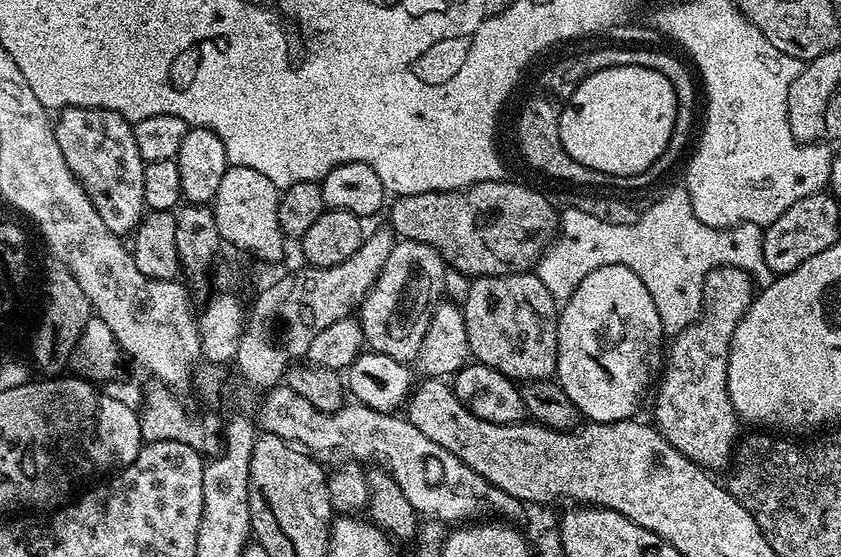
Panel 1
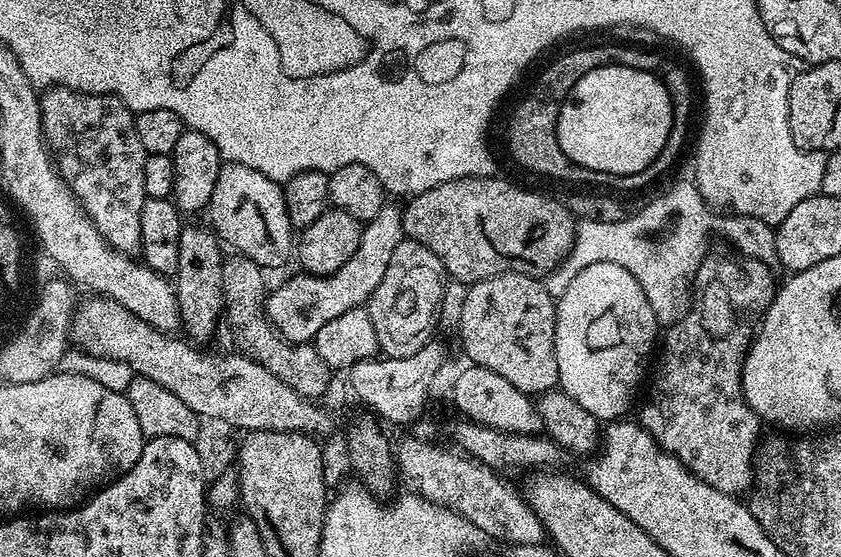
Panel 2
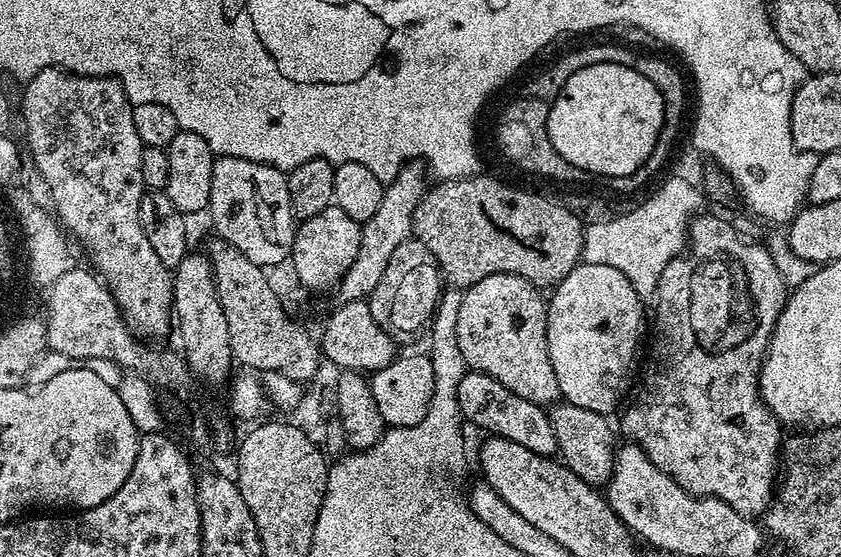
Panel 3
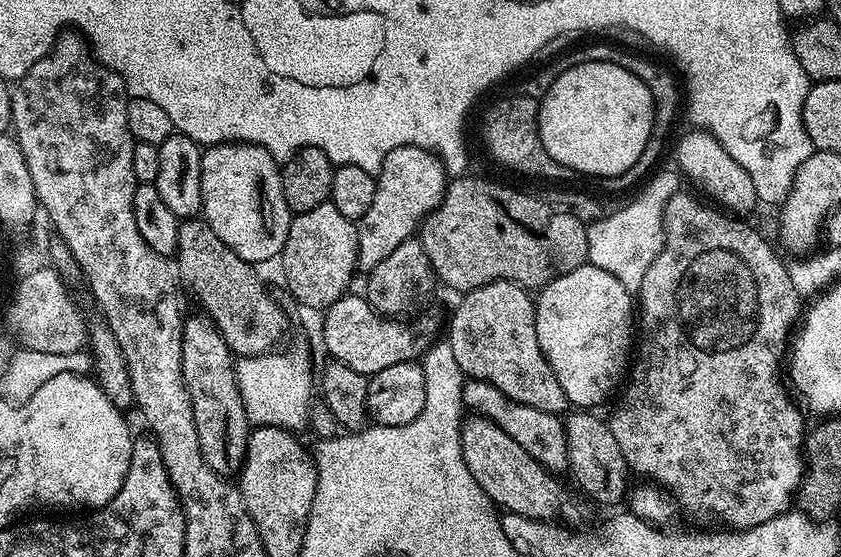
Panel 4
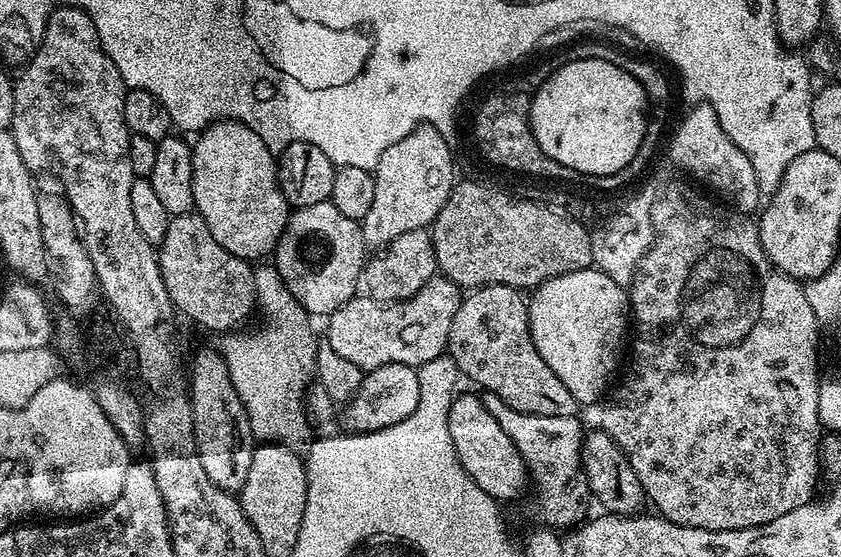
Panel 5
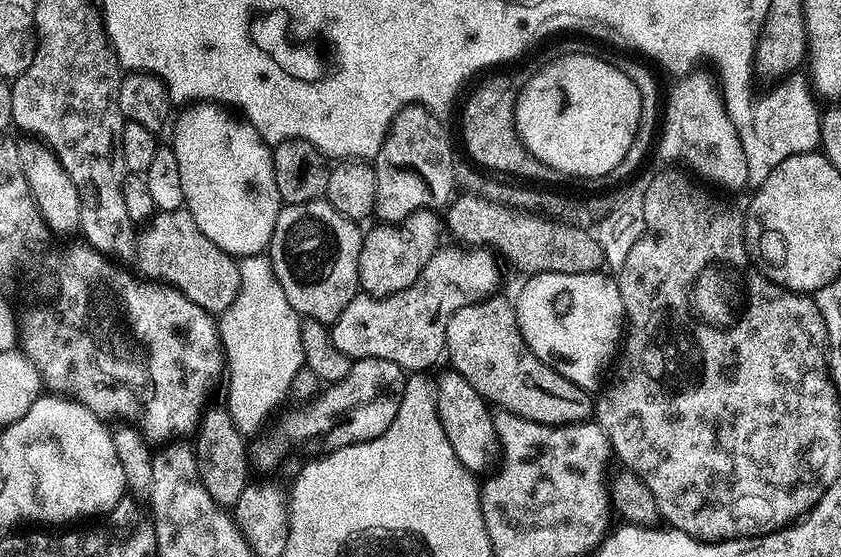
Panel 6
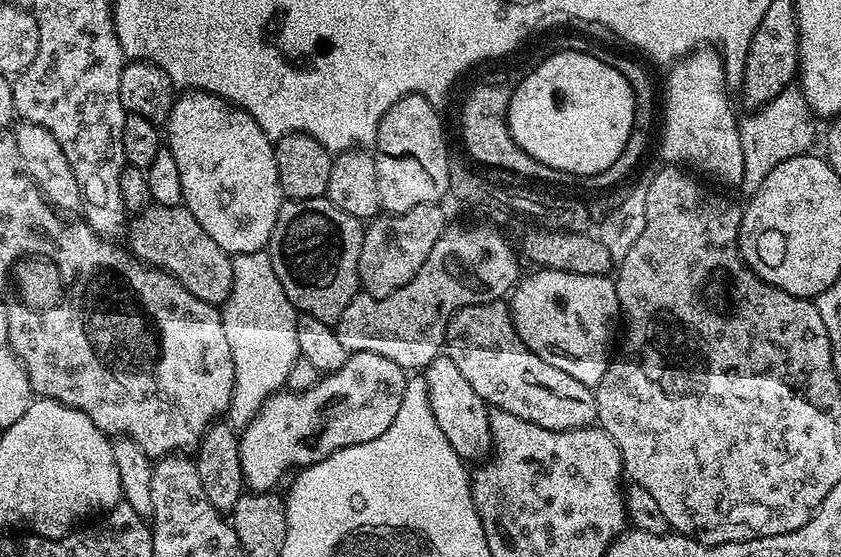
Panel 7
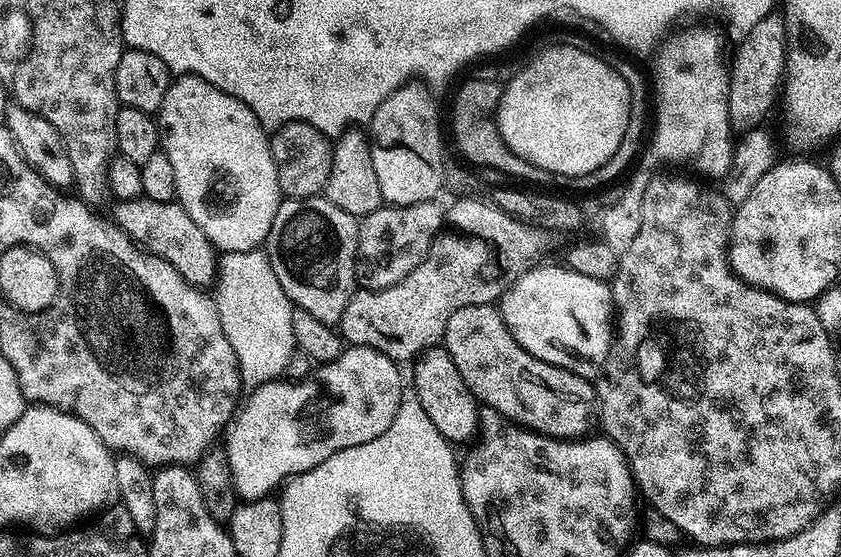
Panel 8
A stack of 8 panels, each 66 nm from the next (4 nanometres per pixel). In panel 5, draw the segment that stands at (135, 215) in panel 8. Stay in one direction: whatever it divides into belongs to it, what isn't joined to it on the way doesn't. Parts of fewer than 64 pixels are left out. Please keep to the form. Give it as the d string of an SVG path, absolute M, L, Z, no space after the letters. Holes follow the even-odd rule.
M195 210L173 216L166 226L166 238L158 245L158 255L160 257L160 269L162 270L162 282L166 282L166 290L172 299L173 309L184 316L189 316L196 324L201 324L204 328L209 328L212 332L228 334L239 329L240 324L248 315L253 315L256 308L256 291L254 290L254 280L252 274L253 265L247 260L238 258L210 234L210 226L206 226Z

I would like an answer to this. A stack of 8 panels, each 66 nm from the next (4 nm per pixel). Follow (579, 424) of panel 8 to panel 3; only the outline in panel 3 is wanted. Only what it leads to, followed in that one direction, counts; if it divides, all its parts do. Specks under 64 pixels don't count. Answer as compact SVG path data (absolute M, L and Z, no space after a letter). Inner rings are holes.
M496 273L463 289L463 294L456 329L458 350L462 350L465 365L471 371L494 378L494 382L502 382L506 390L514 390L526 402L541 406L556 404L561 394L546 342L545 293L518 274Z

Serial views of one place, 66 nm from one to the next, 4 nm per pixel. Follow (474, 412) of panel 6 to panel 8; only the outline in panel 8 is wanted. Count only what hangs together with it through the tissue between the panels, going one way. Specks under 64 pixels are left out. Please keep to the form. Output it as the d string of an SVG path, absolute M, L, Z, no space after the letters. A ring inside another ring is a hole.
M437 346L435 348L427 348L422 353L422 355L411 365L412 368L412 380L410 376L410 384L412 387L412 384L414 387L414 394L418 398L418 402L422 402L422 408L426 410L426 415L430 417L430 422L434 422L434 426L438 426L438 434L442 434L445 436L447 440L449 440L453 445L459 446L460 443L463 442L463 440L471 441L473 437L477 435L478 432L478 425L480 422L480 408L478 407L478 401L476 396L468 389L466 386L466 382L462 382L462 374L458 374L458 366L454 366L454 358L450 358L450 354L447 350L444 349L442 346Z

